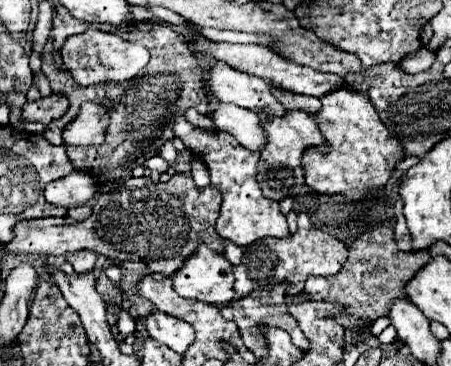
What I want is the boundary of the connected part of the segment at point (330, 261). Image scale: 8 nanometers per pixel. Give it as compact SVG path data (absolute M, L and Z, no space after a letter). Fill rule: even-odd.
M304 212L298 214L298 230L290 234L286 240L256 240L254 244L244 248L244 256L240 266L234 268L234 290L242 298L252 290L260 290L282 280L288 282L304 282L308 276L330 276L336 274L348 258L348 246L316 228Z

